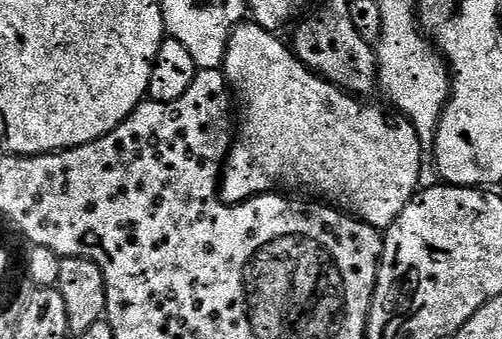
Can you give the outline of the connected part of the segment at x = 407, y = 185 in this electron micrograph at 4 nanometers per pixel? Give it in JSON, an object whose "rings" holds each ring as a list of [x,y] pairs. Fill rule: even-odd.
{"rings":[[[243,20],[230,33],[226,44],[226,81],[237,97],[239,94],[246,98],[246,123],[243,126],[241,123],[240,133],[230,147],[228,165],[220,179],[221,197],[237,204],[255,194],[273,191],[277,182],[303,186],[315,190],[319,199],[337,204],[343,211],[367,222],[374,230],[385,232],[419,189],[422,146],[418,143],[418,133],[410,124],[389,126],[374,106],[361,110],[353,97],[307,69],[295,57],[293,49],[278,37],[253,20]]]}

